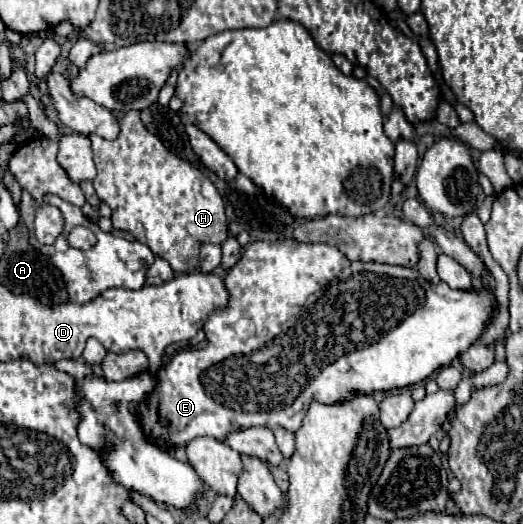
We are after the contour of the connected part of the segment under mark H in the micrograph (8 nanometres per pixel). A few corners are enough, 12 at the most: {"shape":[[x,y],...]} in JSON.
{"shape":[[132,111],[94,189],[176,273],[226,239],[222,195]]}

